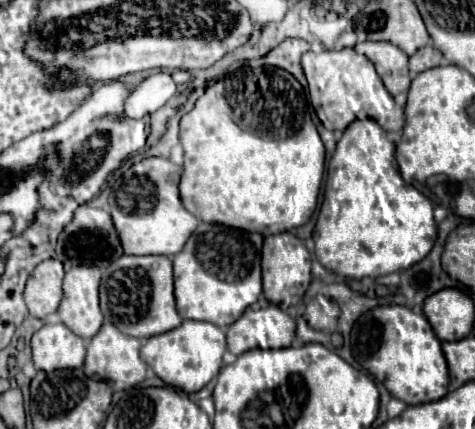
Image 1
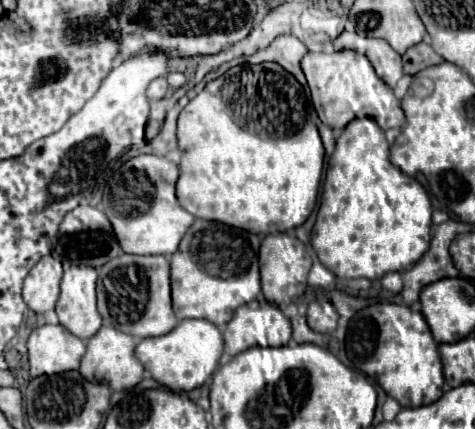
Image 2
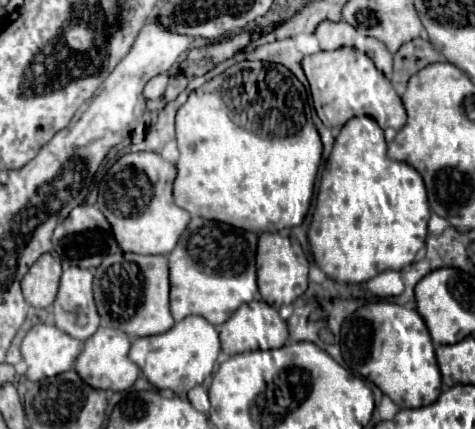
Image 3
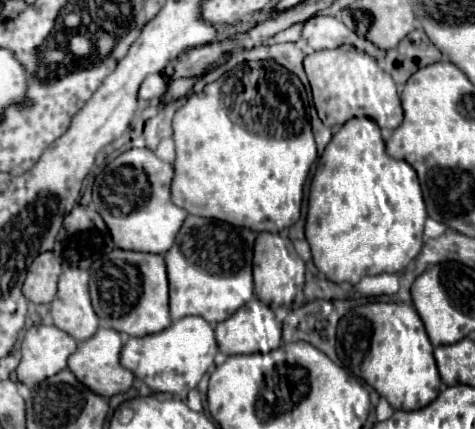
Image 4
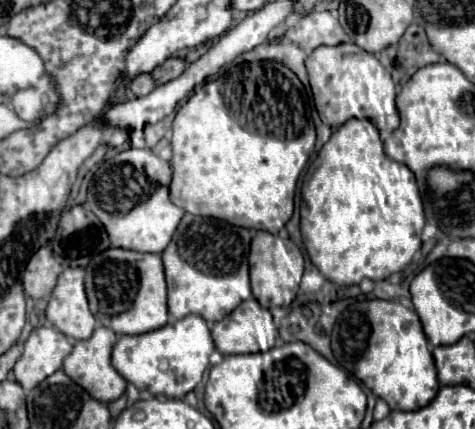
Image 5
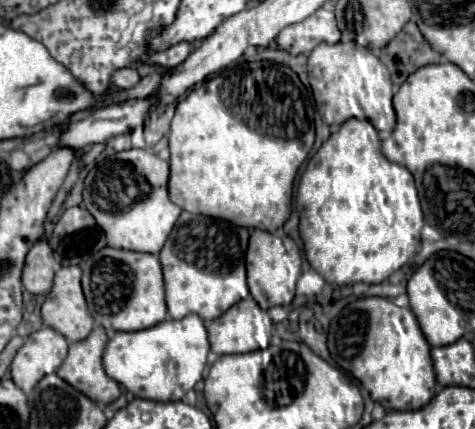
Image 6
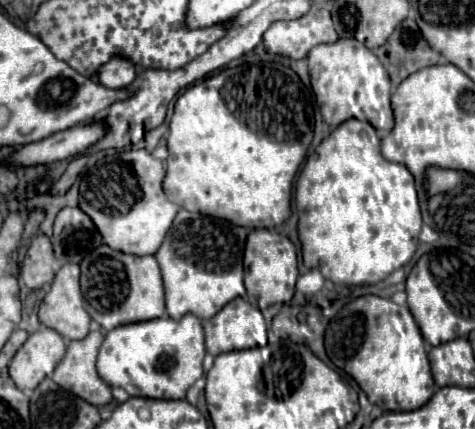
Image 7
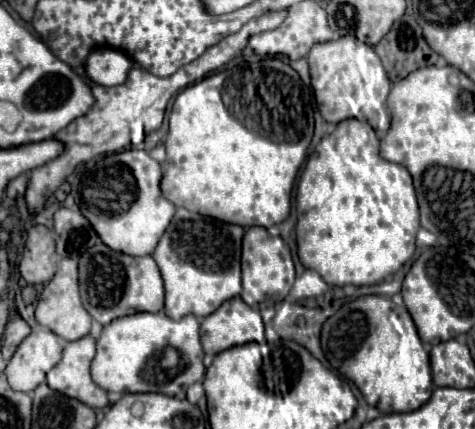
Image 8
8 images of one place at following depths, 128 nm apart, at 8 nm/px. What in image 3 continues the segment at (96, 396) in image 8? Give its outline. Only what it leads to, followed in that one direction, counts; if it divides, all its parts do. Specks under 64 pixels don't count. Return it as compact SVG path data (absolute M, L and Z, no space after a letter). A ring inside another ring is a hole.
M98 328L96 334L84 342L84 350L78 356L74 370L92 388L114 390L114 392L128 390L128 388L132 388L132 384L136 382L136 378L140 374L140 368L128 358L130 346L132 346L132 340L130 340L130 336L124 336L124 332L120 332L116 328Z

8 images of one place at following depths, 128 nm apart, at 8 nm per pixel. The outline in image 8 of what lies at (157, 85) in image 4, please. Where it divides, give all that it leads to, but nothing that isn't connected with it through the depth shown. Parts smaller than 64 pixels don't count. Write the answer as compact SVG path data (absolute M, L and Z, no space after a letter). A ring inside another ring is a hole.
M98 48L86 60L86 74L94 84L100 86L124 84L130 70L132 70L130 56L112 48Z

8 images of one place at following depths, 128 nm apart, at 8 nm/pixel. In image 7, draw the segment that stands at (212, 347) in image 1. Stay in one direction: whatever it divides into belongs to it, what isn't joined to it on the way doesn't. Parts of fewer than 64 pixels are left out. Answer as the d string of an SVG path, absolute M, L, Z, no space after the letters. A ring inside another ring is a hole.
M188 314L180 320L168 316L126 324L110 330L100 346L98 374L110 386L124 388L130 396L152 400L178 400L204 374L202 360L206 354L204 330L200 318Z

